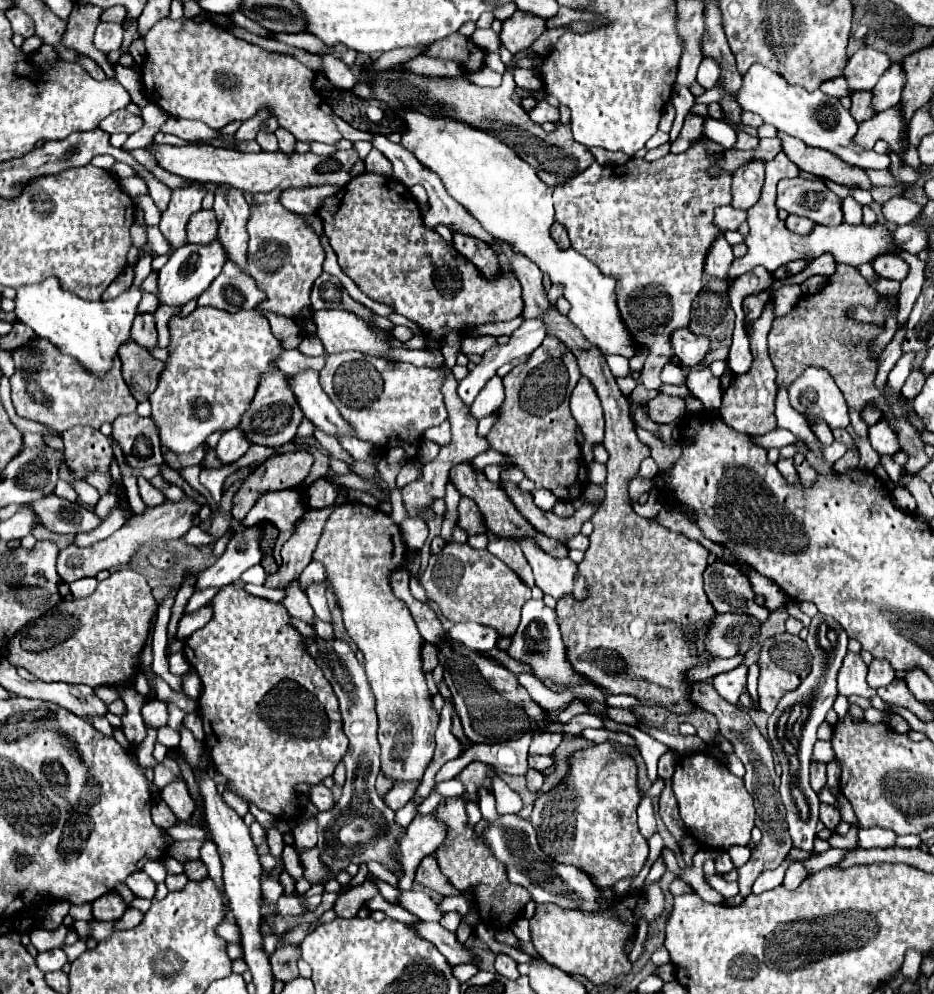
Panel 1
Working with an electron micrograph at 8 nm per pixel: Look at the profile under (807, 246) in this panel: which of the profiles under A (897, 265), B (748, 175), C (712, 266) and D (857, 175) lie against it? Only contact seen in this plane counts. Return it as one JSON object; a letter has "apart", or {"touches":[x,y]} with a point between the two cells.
{"A":{"touches":[882,253]},"B":{"touches":[761,188]},"C":{"touches":[728,269]},"D":{"touches":[791,159]}}

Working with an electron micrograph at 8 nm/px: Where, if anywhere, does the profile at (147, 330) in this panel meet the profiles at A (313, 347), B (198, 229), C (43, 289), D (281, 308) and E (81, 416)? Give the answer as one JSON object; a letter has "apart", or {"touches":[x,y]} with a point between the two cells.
{"A":"apart","B":"apart","C":{"touches":[131,327]},"D":"apart","E":"apart"}

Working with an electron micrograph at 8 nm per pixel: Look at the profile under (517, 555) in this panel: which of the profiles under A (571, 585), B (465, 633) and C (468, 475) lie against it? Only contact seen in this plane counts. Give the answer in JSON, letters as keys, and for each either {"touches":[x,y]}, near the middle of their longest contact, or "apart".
{"A":{"touches":[527,560]},"B":"apart","C":{"touches":[502,536]}}

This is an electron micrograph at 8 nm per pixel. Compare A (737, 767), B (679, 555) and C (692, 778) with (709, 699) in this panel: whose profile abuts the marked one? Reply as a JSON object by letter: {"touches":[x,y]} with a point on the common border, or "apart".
{"A":{"touches":[742,762]},"B":{"touches":[689,697]},"C":{"touches":[752,798]}}

